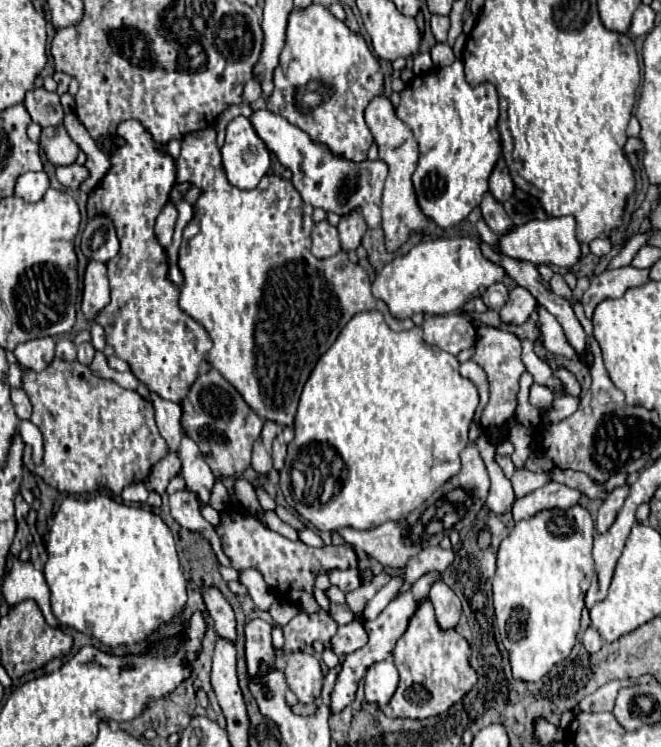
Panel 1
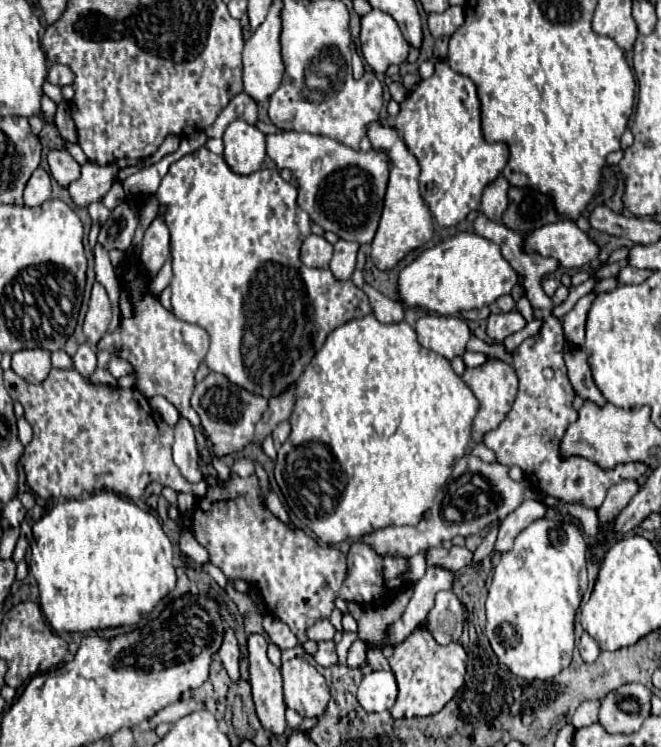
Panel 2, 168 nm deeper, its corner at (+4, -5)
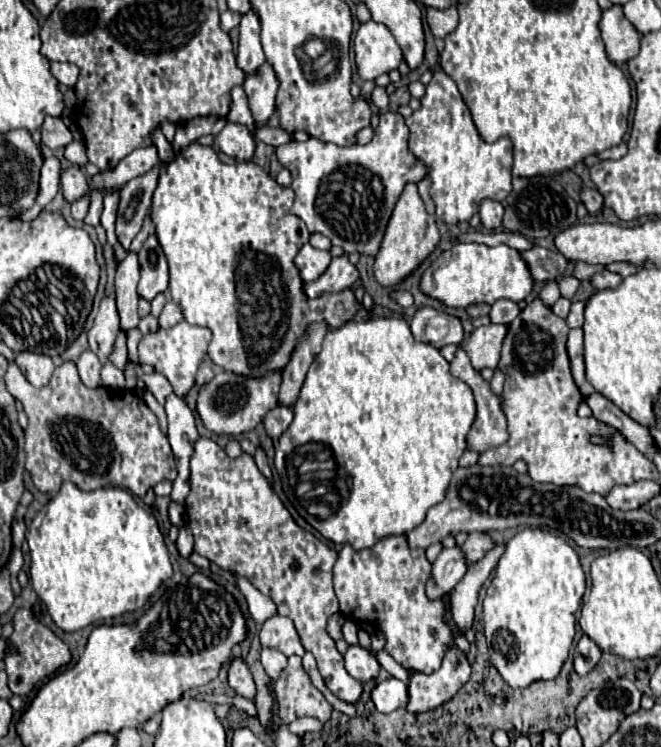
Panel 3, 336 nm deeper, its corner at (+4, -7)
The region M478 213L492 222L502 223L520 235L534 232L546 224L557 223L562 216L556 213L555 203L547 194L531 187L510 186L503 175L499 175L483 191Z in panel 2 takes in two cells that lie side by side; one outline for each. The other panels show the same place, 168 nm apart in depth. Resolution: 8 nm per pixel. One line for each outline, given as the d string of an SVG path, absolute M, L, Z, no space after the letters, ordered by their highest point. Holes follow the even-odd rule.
M499 175L483 191L478 213L483 214L483 216L486 216L492 222L502 223L502 214L508 206L509 187L510 184L505 180L505 177Z
M516 187L508 188L508 206L502 214L502 224L514 230L520 235L525 235L534 232L546 224L557 223L562 216L556 213L555 203L547 194L542 194L540 190L531 187Z

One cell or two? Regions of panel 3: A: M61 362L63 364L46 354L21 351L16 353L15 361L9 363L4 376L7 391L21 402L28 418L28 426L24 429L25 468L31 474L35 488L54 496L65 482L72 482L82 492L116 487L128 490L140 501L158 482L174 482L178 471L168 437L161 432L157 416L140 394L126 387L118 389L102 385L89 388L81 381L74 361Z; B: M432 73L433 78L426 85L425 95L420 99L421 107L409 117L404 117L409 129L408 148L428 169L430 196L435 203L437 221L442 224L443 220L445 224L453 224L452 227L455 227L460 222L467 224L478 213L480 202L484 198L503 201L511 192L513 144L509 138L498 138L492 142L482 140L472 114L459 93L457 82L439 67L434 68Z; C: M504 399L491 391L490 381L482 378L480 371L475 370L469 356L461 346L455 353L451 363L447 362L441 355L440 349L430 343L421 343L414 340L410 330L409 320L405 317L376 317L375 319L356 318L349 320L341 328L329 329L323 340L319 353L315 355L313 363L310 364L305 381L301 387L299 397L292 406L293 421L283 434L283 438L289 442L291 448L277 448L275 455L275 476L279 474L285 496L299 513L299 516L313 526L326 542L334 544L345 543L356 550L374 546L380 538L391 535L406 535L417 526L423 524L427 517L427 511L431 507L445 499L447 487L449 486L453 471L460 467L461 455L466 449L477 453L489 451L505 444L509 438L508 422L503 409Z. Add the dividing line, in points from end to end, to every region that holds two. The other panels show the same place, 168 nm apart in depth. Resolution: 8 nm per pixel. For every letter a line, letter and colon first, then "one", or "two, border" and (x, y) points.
A: two, border (15, 361), (21, 373), (34, 387), (40, 387), (47, 383), (57, 363)
B: one
C: two, border (450, 363), (450, 372), (471, 390), (476, 406), (476, 415), (466, 434), (467, 448)

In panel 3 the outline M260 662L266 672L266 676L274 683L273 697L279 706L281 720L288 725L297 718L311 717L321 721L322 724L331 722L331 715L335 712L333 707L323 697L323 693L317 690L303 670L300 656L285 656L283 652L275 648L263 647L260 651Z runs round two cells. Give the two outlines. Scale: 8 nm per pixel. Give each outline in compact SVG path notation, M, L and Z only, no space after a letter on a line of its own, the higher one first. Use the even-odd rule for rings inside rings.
M263 647L260 652L260 662L266 672L266 676L274 682L279 678L283 669L287 667L288 657L275 648Z
M288 657L287 667L275 680L273 697L279 706L281 720L288 725L297 718L311 717L322 724L331 722L333 707L317 690L303 670L301 657Z

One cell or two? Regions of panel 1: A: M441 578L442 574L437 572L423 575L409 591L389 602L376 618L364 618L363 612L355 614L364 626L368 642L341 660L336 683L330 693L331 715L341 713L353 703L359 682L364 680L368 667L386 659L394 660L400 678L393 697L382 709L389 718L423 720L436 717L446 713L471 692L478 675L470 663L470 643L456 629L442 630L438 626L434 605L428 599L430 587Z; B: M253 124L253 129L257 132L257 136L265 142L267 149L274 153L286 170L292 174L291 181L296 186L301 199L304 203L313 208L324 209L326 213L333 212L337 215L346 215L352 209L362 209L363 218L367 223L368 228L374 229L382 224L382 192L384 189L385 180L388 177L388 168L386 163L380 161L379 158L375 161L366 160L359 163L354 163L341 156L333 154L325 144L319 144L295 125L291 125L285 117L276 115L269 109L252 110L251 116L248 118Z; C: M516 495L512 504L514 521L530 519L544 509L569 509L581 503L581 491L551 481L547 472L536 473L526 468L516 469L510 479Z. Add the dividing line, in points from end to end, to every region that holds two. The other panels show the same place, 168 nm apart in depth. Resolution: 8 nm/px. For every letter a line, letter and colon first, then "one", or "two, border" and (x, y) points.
A: two, border (427, 598), (425, 597), (414, 609), (405, 630), (392, 648), (391, 658)
B: one
C: two, border (551, 481), (534, 490), (517, 498)

